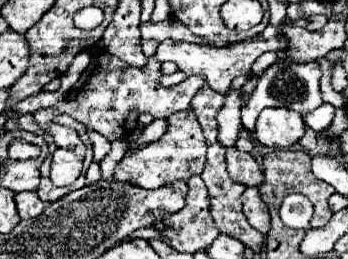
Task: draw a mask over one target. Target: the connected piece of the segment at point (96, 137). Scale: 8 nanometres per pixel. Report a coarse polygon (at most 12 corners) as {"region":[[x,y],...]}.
{"region":[[88,130],[94,146],[94,162],[100,164],[110,152],[110,142],[100,134]]}

